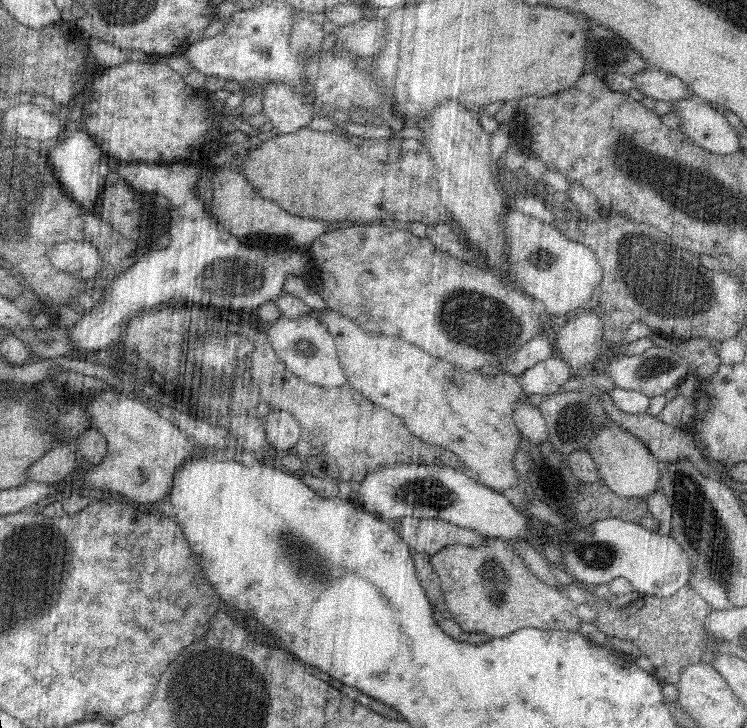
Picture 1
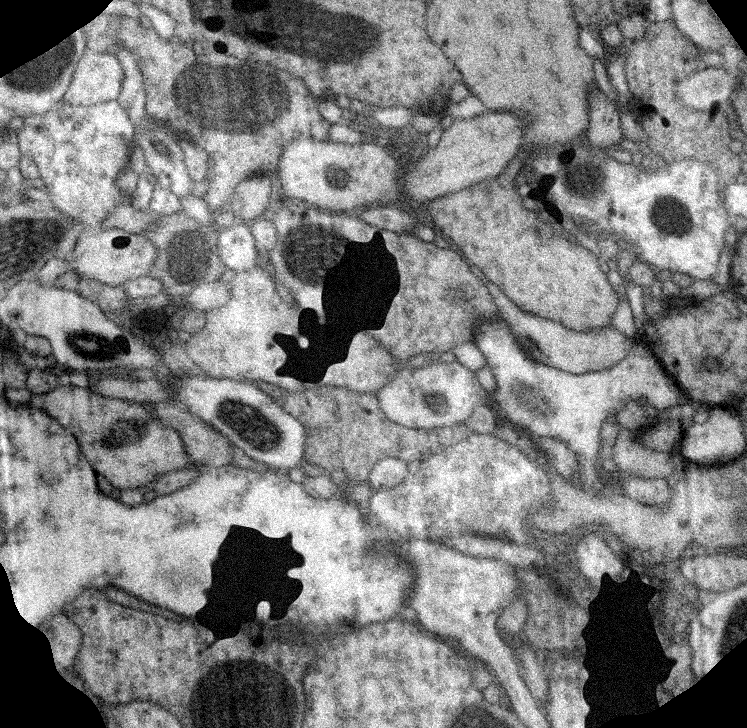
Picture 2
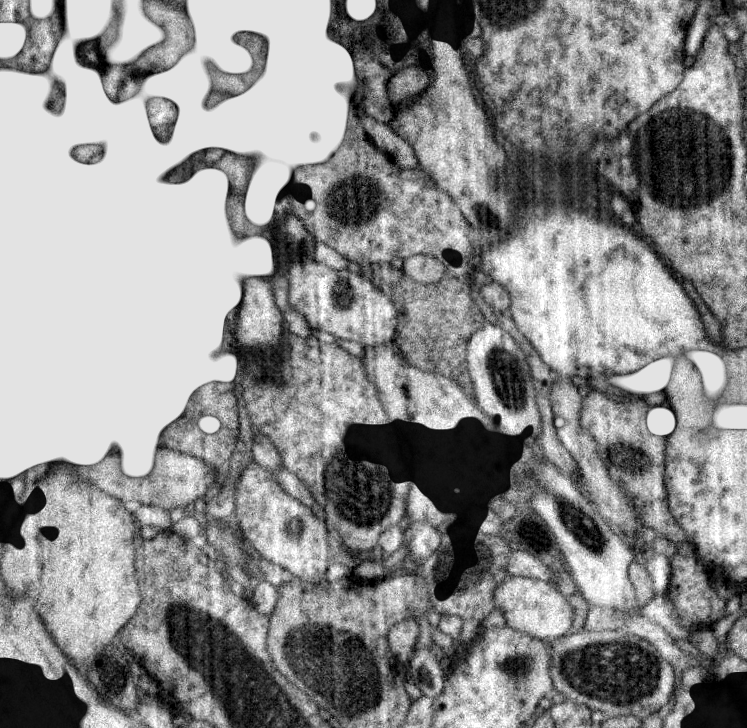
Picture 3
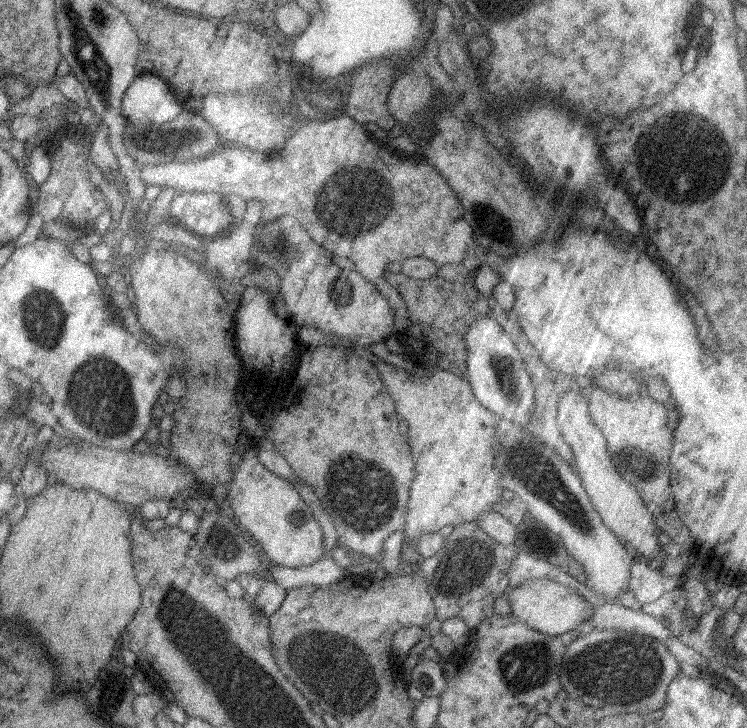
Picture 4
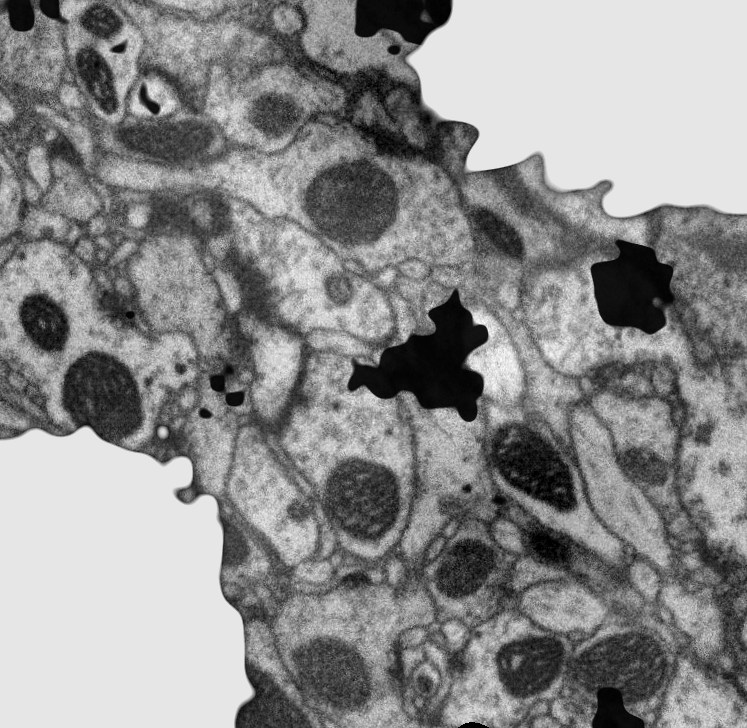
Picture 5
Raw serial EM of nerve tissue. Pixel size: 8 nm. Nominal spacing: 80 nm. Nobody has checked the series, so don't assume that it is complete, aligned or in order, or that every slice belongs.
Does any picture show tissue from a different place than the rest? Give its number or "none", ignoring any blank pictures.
none

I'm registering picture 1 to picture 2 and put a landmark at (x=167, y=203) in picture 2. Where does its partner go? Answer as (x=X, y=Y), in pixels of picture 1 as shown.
(x=632, y=397)

